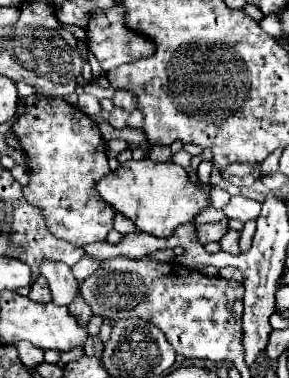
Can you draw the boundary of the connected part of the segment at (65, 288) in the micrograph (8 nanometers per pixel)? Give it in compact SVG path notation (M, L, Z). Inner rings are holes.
M47 262L41 266L41 274L49 282L53 304L69 306L79 294L79 282L73 278L69 266L63 266L61 262Z

